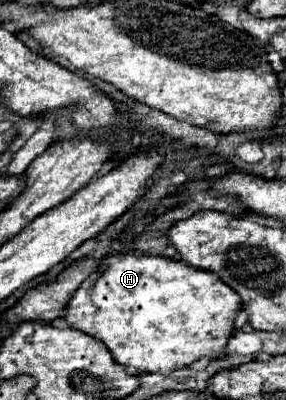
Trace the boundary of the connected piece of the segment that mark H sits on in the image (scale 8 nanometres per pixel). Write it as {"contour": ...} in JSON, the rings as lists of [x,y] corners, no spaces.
{"contour":[[[109,255],[105,257],[103,265],[101,265],[101,277],[97,279],[97,283],[91,287],[91,289],[77,289],[75,295],[71,297],[67,309],[65,309],[65,321],[71,323],[75,329],[99,339],[105,343],[105,347],[111,351],[113,359],[121,365],[127,365],[127,367],[133,367],[137,371],[147,371],[147,373],[161,373],[161,375],[169,375],[173,373],[175,369],[183,369],[183,367],[191,367],[191,363],[199,361],[201,357],[209,357],[209,359],[219,359],[219,357],[225,357],[227,355],[227,341],[229,337],[235,333],[235,319],[237,315],[241,313],[243,309],[243,301],[239,299],[239,295],[227,287],[217,275],[213,275],[211,271],[203,271],[203,269],[195,269],[183,261],[171,261],[167,257],[149,257],[149,255],[143,255],[143,257],[135,257],[135,255]]]}

